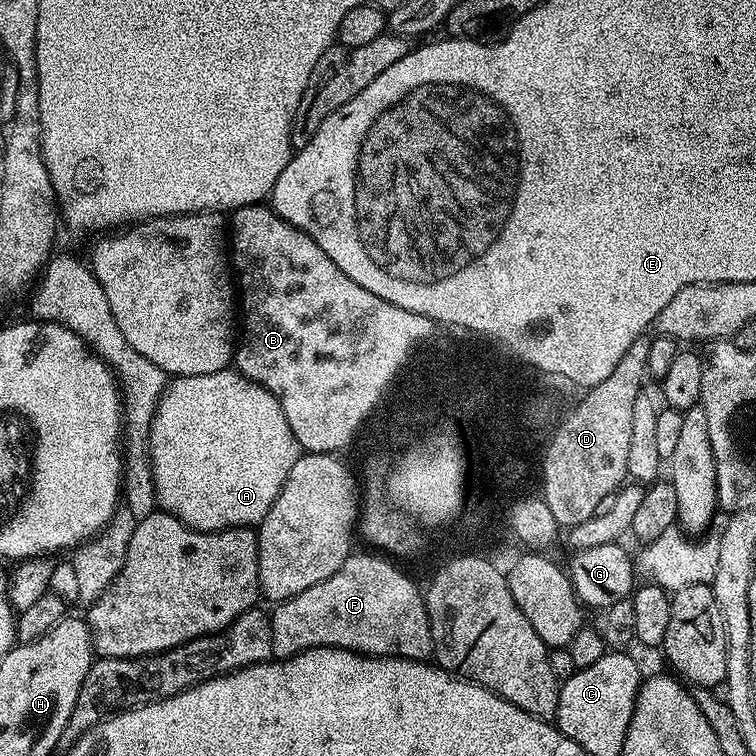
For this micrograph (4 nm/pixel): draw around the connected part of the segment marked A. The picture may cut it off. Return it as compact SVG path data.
M232 366L214 374L175 377L158 402L148 437L159 511L170 513L186 527L200 532L259 526L270 514L270 506L274 506L290 470L294 470L294 462L302 454L278 398Z

